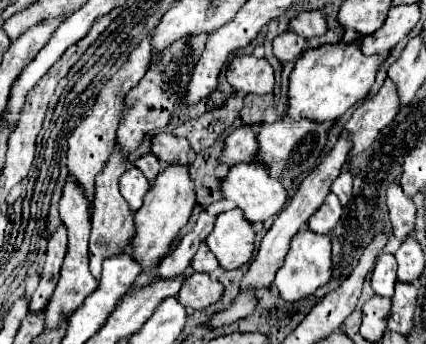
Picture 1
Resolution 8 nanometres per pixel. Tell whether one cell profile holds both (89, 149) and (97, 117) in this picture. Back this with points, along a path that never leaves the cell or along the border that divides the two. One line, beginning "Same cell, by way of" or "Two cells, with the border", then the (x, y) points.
Same cell, by way of (86, 133)

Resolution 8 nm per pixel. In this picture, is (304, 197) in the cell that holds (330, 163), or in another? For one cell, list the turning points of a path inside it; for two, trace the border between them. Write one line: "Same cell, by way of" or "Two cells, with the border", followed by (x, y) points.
Same cell, by way of (316, 180)

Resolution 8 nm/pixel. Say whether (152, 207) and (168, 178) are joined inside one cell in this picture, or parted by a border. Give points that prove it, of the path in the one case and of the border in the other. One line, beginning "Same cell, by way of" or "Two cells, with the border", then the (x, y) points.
Same cell, by way of (166, 197)

